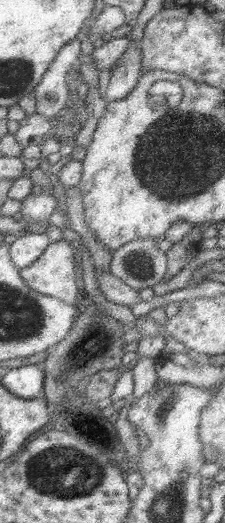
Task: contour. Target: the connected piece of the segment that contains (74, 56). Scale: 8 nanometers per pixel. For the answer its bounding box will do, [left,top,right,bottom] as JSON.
[37,40,83,118]

